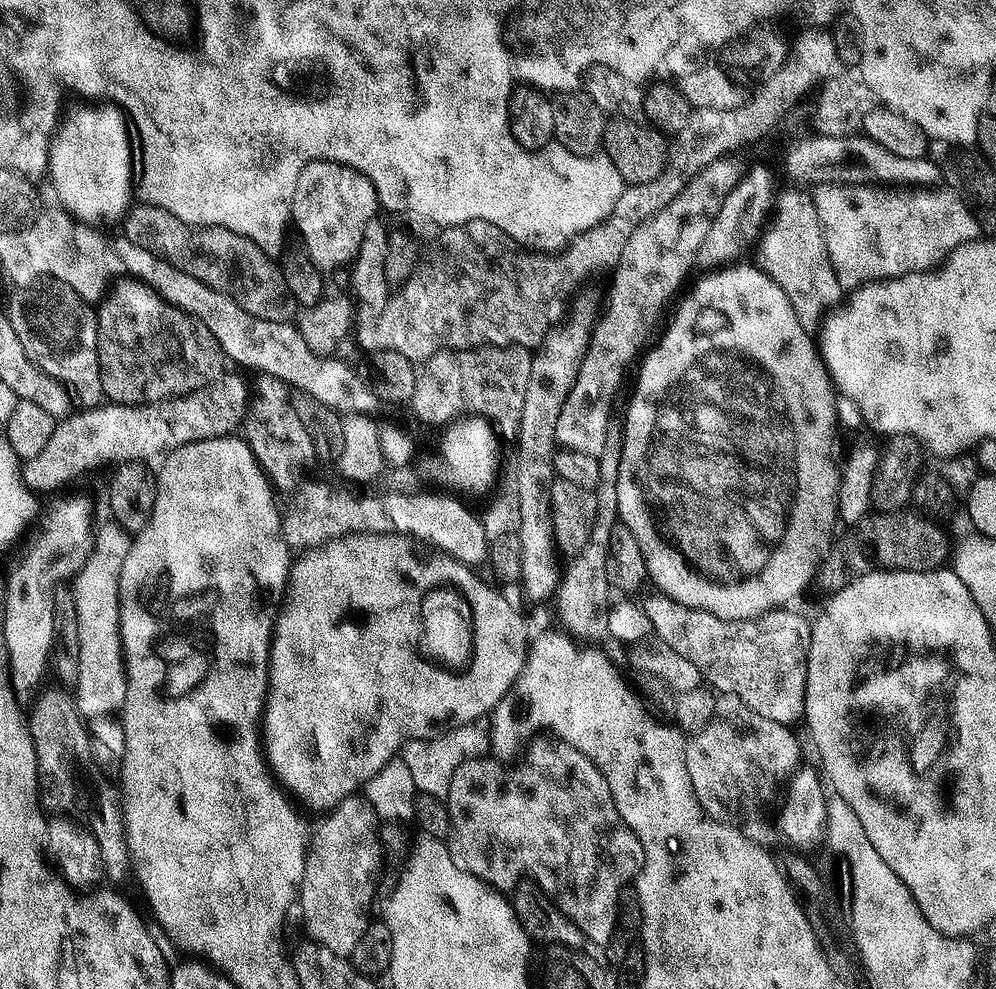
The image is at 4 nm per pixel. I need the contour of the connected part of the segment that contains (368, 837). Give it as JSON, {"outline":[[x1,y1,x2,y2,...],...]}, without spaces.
{"outline":[[353,794,342,798,321,820,317,828,311,829,302,882,298,885,302,928,308,931,309,941,348,958,369,926,368,911,376,896,376,871,382,861,378,817,368,799]]}

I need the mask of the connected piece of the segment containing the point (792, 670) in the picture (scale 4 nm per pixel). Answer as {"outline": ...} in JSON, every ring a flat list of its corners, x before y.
{"outline":[[655,595,642,604,655,639,694,662,717,693,742,698,762,718,789,726,801,723,812,637,809,617,788,612,792,610,773,610,754,620,720,620,706,610,687,608,666,595]]}

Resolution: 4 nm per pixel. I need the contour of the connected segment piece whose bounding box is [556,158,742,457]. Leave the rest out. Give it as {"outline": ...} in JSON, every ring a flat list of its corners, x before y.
{"outline":[[723,158,710,162,680,193,674,202,662,206,658,214,646,218,634,234,630,234,630,242,626,242,626,250,622,250,620,261,614,265,616,274,612,278,612,290,606,296,606,303,599,313,597,322,592,328,592,337,588,343,586,354,582,358,582,366,578,370,578,378,562,406,562,414,558,414,556,427,556,443,561,449,581,452,584,455,599,457,600,451,606,444,608,425,613,419,612,402,616,398,616,391,624,380,624,374,632,364,632,359,639,352,652,332,652,327,660,318,668,299,683,284,688,271,693,271,698,246,702,246,702,238,706,238,706,230,714,222,718,210,724,199,742,177,742,168,732,161]]}

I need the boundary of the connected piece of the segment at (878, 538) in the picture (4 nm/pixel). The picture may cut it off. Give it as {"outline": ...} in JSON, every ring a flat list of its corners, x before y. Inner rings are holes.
{"outline":[[916,510,868,514,827,549,814,577,824,594,842,590,852,574,883,570,885,572,925,572,941,567,950,554,950,543,937,521],[837,543,837,544,836,544],[836,544,836,545,835,545]]}

